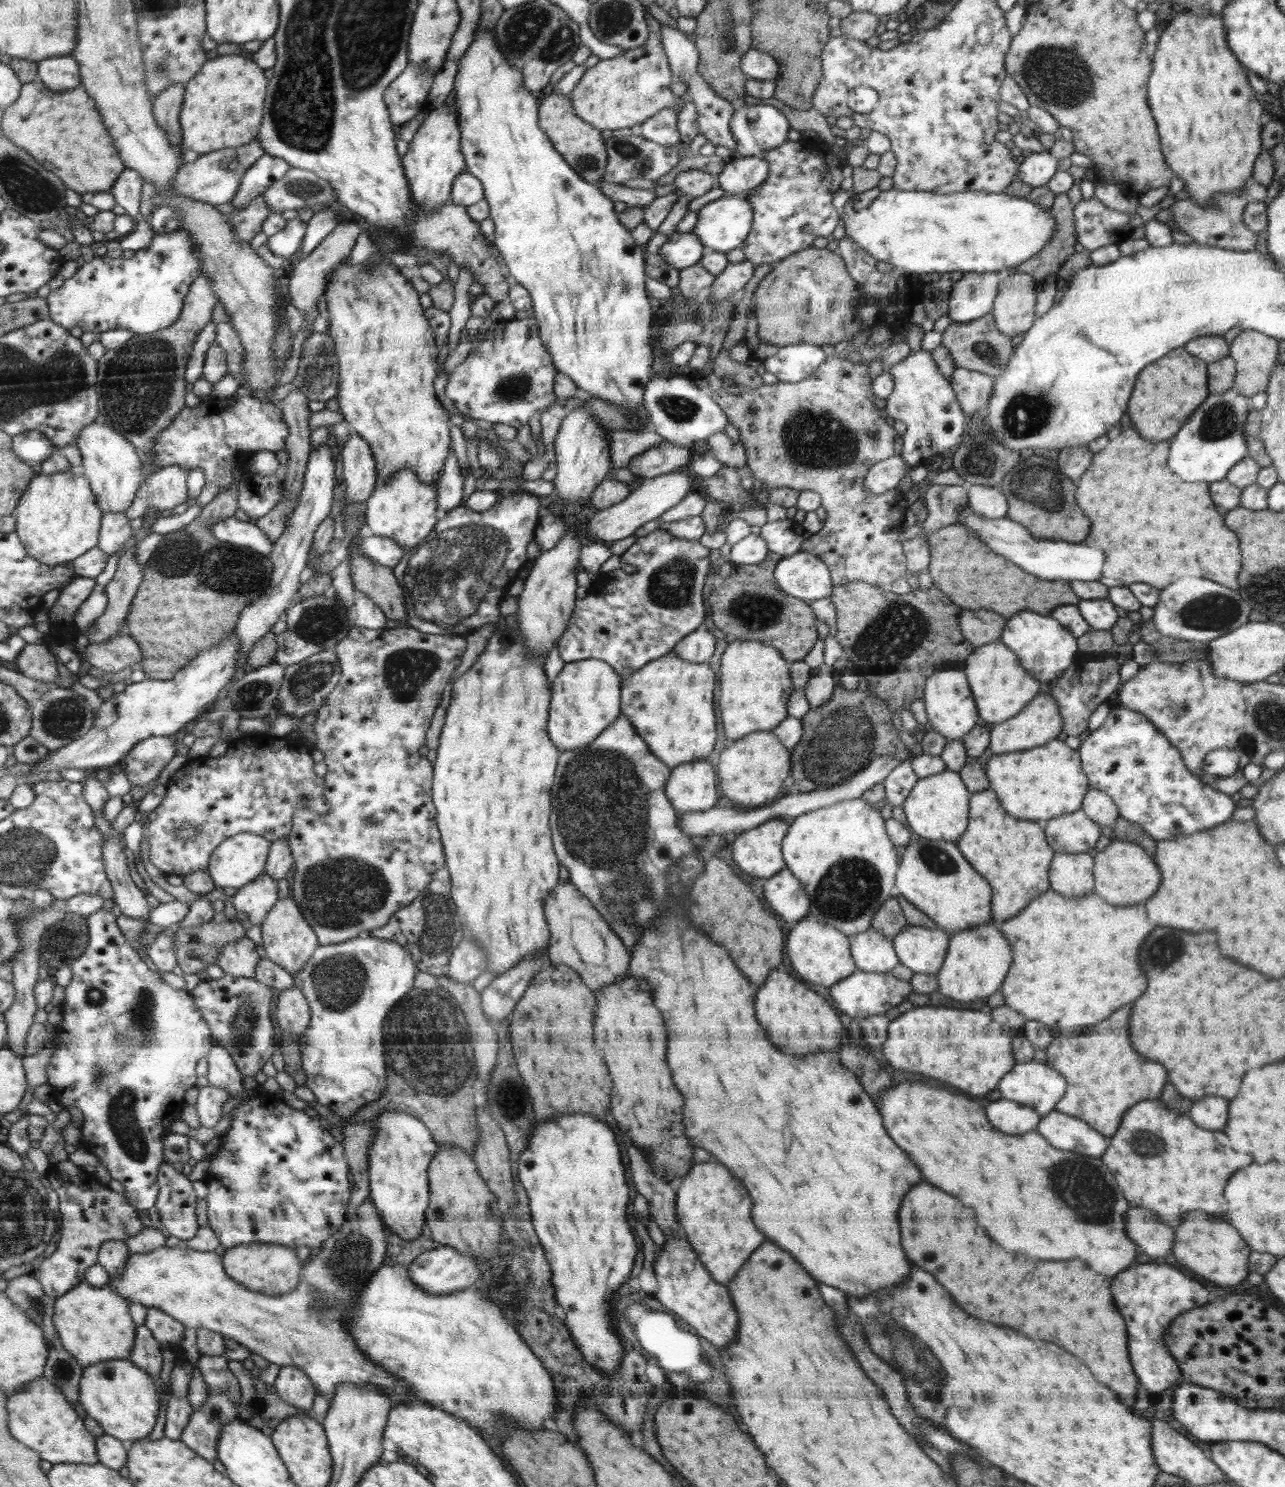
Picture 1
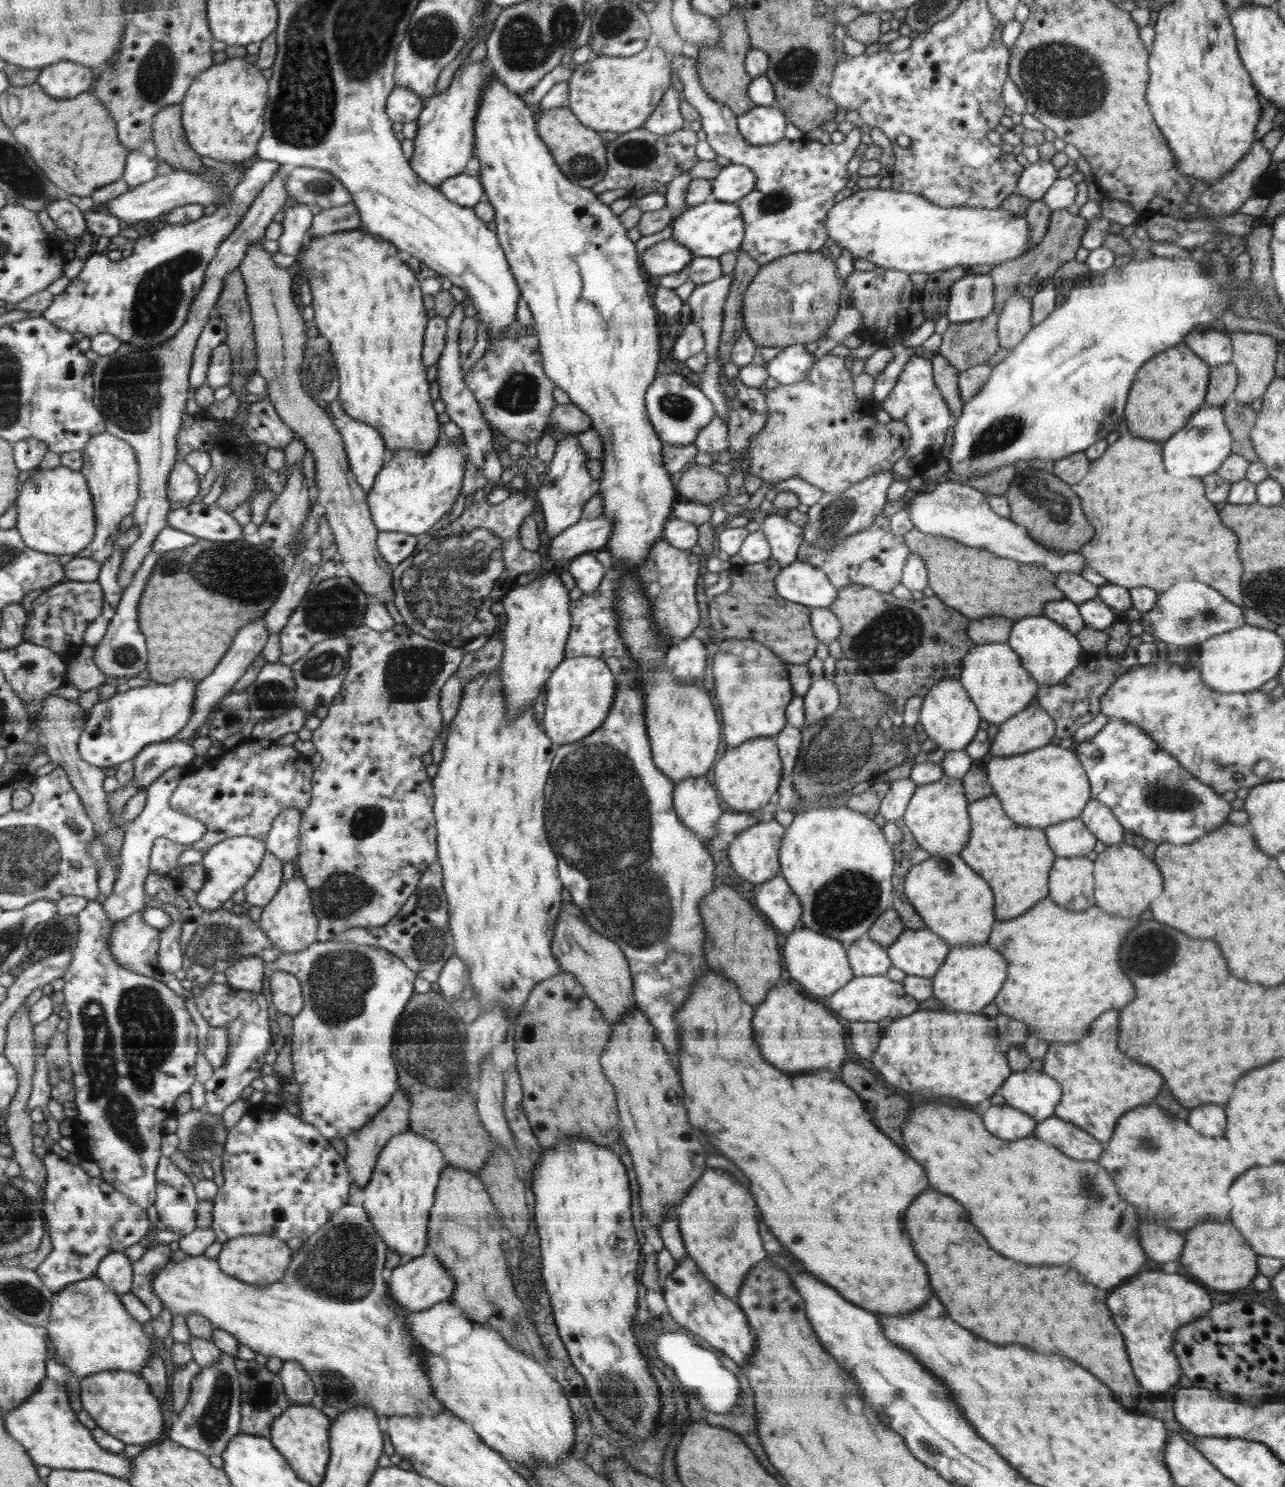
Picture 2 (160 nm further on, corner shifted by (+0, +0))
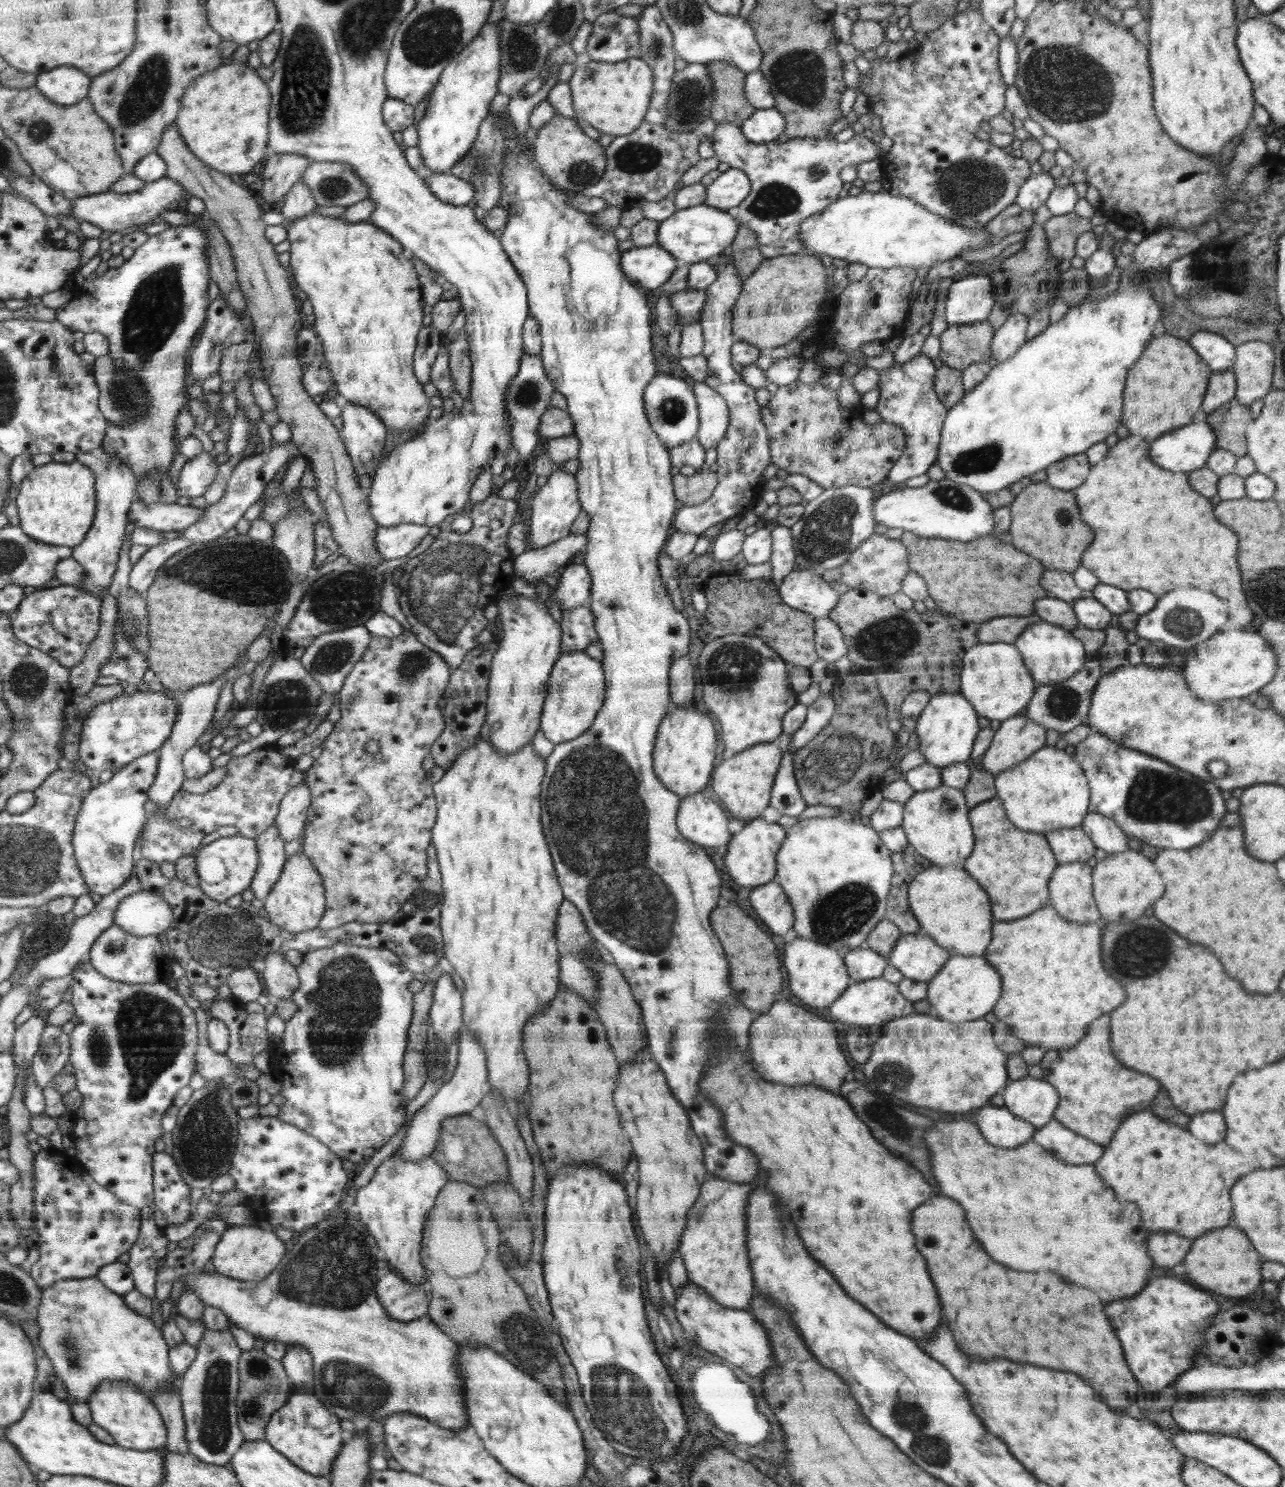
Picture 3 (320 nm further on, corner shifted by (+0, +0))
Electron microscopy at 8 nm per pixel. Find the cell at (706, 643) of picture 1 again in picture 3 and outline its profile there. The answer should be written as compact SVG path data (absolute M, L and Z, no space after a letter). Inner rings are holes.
M682 656L670 666L669 697L675 706L694 705L694 668L688 656Z

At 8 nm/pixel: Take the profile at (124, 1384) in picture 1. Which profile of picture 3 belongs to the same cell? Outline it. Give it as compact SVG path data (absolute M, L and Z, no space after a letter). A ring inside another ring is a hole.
M129 1380L103 1381L96 1392L86 1400L93 1422L107 1430L115 1443L132 1450L163 1450L166 1444L166 1429L158 1407Z

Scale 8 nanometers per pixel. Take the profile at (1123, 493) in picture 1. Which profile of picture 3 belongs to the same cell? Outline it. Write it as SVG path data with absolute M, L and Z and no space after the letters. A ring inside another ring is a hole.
M1131 433L1128 437L1119 439L1114 446L1109 447L1104 460L1090 466L1084 483L1076 490L1072 490L1080 508L1080 520L1084 520L1096 532L1096 540L1084 552L1082 564L1088 570L1098 568L1092 572L1100 578L1100 583L1118 586L1126 592L1144 588L1156 594L1158 598L1170 592L1174 586L1184 586L1188 580L1204 580L1196 582L1194 588L1230 598L1232 576L1234 576L1234 604L1230 604L1228 608L1228 621L1224 623L1223 630L1244 628L1254 616L1246 604L1246 596L1242 590L1242 580L1236 560L1239 540L1237 534L1234 534L1232 529L1228 530L1226 526L1220 526L1220 522L1216 522L1212 512L1215 506L1210 503L1209 498L1190 490L1187 473L1178 476L1178 473L1166 472L1148 460L1149 443L1145 438L1132 436Z

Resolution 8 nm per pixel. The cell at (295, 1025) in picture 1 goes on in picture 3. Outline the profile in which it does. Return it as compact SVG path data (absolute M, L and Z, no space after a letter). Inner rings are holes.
M282 953L267 954L264 958L266 967L262 970L267 991L278 1000L292 998L301 984L297 968L284 957Z

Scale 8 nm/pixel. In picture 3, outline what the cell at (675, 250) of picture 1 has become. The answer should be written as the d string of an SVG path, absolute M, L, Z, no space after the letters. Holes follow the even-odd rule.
M652 244L643 248L634 247L624 252L622 265L632 282L645 286L656 294L660 286L666 284L671 274L678 268L676 262L671 252L658 244Z

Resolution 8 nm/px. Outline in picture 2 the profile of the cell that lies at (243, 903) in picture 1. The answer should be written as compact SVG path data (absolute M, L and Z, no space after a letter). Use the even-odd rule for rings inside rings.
M270 851L266 852L258 872L244 885L246 905L265 907L283 883L283 863Z

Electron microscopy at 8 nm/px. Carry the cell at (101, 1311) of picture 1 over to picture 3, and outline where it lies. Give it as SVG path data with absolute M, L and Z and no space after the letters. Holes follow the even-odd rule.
M97 1276L64 1279L56 1281L54 1285L41 1287L40 1304L33 1322L37 1344L45 1356L50 1358L55 1376L62 1380L69 1396L74 1397L78 1403L86 1402L103 1381L129 1380L150 1399L161 1392L163 1386L178 1385L180 1389L180 1378L177 1378L171 1364L168 1364L168 1346L166 1339L162 1338L163 1334L152 1324L150 1317L132 1312L122 1302L122 1297L100 1282Z

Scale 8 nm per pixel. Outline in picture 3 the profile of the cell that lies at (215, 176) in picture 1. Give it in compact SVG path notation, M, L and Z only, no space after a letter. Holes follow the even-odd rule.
M166 176L144 186L140 191L128 194L120 194L118 192L107 191L95 195L75 198L71 206L71 215L78 221L86 220L94 226L101 228L105 234L113 234L124 230L124 228L132 228L139 224L146 224L150 221L158 221L159 214L164 209L171 209L171 206L178 204L184 198L189 199L191 194L185 190L183 184L178 183L175 179Z

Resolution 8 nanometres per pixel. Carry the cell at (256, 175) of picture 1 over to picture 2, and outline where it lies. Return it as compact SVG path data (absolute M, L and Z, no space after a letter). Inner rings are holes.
M259 158L254 161L244 172L242 182L230 190L231 200L225 200L212 215L204 215L189 224L167 224L162 229L152 230L145 237L134 241L134 252L129 258L112 262L108 256L94 252L87 258L78 276L70 281L62 293L54 297L50 306L43 312L43 317L72 334L82 332L91 337L100 333L110 333L118 340L138 348L151 348L168 342L186 324L192 301L198 296L199 290L203 288L203 281L206 280L206 266L215 259L214 254L217 254L216 246L221 246L234 232L252 201L259 196L264 186L274 180L280 172L280 167L281 165L272 159L264 161Z

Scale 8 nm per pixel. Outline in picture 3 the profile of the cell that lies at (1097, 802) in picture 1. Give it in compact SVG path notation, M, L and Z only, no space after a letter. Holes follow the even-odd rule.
M1089 812L1082 821L1082 830L1092 839L1094 846L1109 855L1124 852L1129 848L1129 837L1111 818Z

